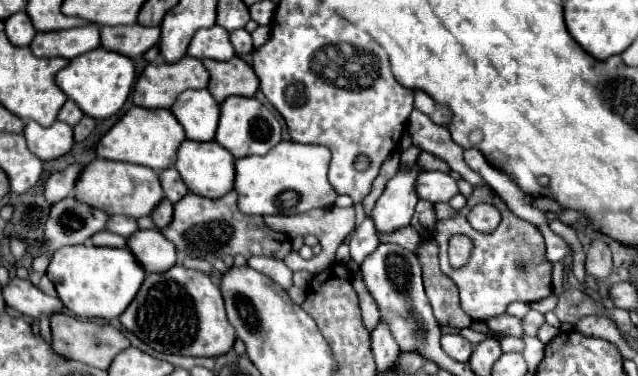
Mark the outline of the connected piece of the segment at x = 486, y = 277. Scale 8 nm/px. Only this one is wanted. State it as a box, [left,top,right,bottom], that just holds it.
[434,188,552,322]

